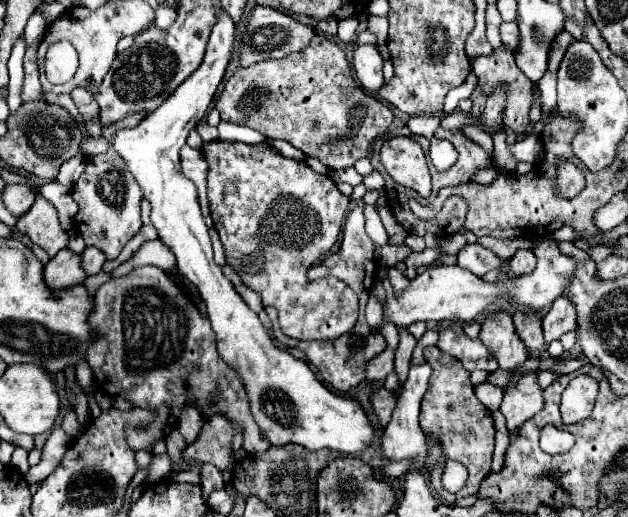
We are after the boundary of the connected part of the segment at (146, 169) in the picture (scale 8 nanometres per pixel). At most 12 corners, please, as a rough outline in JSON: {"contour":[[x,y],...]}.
{"contour":[[220,16],[206,56],[112,146],[206,304],[272,446],[356,454],[358,400],[278,350],[214,262],[178,152],[236,46]]}

